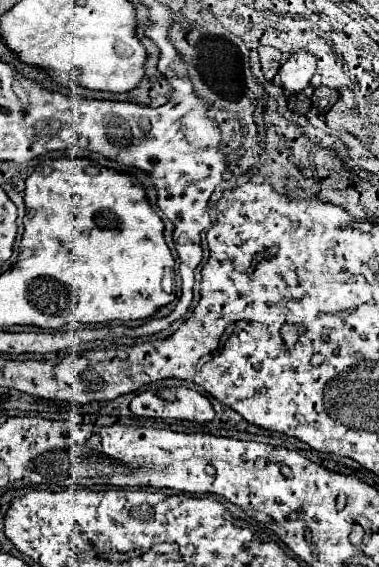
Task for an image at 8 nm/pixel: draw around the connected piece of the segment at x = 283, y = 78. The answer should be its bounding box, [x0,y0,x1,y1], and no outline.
[278,51,316,95]

